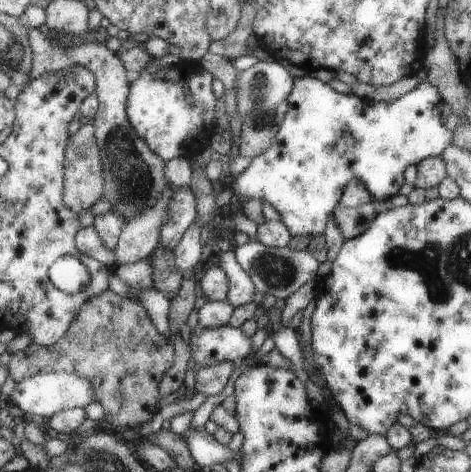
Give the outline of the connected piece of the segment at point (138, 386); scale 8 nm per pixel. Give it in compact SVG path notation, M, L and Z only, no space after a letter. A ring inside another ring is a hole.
M108 289L86 300L69 330L57 343L49 347L32 343L24 350L10 355L6 368L16 383L38 373L65 372L86 377L93 384L96 394L94 401L99 402L105 410L105 417L95 421L97 430L119 436L124 428L140 427L152 418L158 404L158 384L174 364L175 350L174 345L154 326L140 300L122 297Z

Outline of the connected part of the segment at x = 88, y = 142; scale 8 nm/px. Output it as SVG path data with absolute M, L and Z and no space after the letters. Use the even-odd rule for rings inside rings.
M94 124L82 125L68 140L64 170L63 203L77 214L91 210L105 192L104 163Z

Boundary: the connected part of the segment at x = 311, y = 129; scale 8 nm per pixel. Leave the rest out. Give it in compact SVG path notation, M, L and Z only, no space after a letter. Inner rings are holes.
M319 75L296 78L288 98L288 111L276 129L269 148L251 160L250 166L236 178L231 178L234 203L243 205L249 198L268 201L278 212L292 237L324 236L324 226L339 204L345 186L351 178L357 178L370 192L372 202L387 201L400 192L404 184L404 170L411 164L441 155L453 142L453 132L443 123L444 98L436 85L422 81L395 102L377 102L357 97L354 93L344 95L323 82Z

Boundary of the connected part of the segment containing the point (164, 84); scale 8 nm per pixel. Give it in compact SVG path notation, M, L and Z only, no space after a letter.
M176 66L155 73L144 71L133 81L128 98L130 124L165 162L178 157L196 157L210 145L217 112L212 80L214 76L208 71L184 72Z

